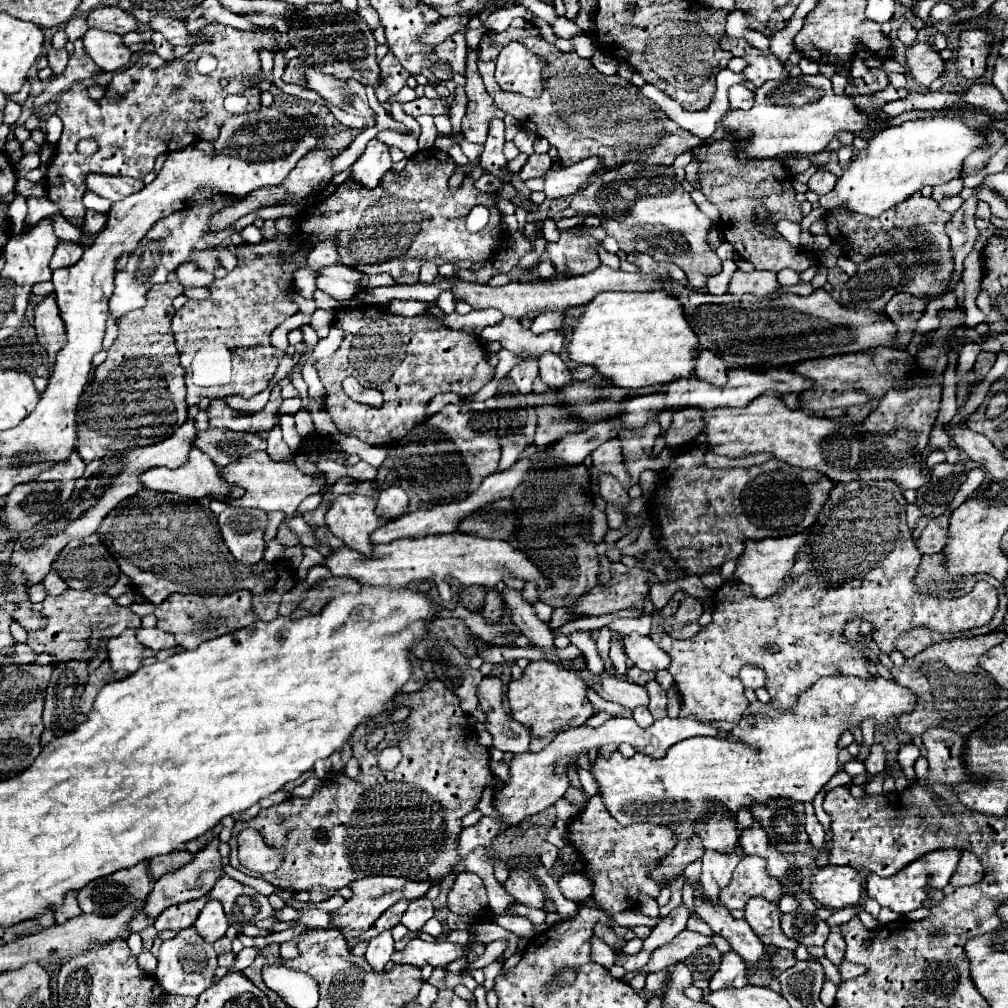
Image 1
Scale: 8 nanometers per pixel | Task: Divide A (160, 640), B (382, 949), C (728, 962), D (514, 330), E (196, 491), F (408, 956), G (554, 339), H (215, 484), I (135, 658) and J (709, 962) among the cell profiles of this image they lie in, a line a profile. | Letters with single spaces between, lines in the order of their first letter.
A
B
C
D G
E H
F
I
J

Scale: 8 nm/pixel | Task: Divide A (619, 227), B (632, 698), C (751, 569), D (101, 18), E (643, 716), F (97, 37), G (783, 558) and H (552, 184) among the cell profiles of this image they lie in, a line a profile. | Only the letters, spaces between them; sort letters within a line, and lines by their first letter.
A
B
C G
D
E
F
H

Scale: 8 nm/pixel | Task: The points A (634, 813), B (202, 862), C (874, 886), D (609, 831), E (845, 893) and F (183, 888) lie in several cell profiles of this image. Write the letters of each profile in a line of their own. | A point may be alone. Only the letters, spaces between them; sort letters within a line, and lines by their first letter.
A
B F
C
D
E

